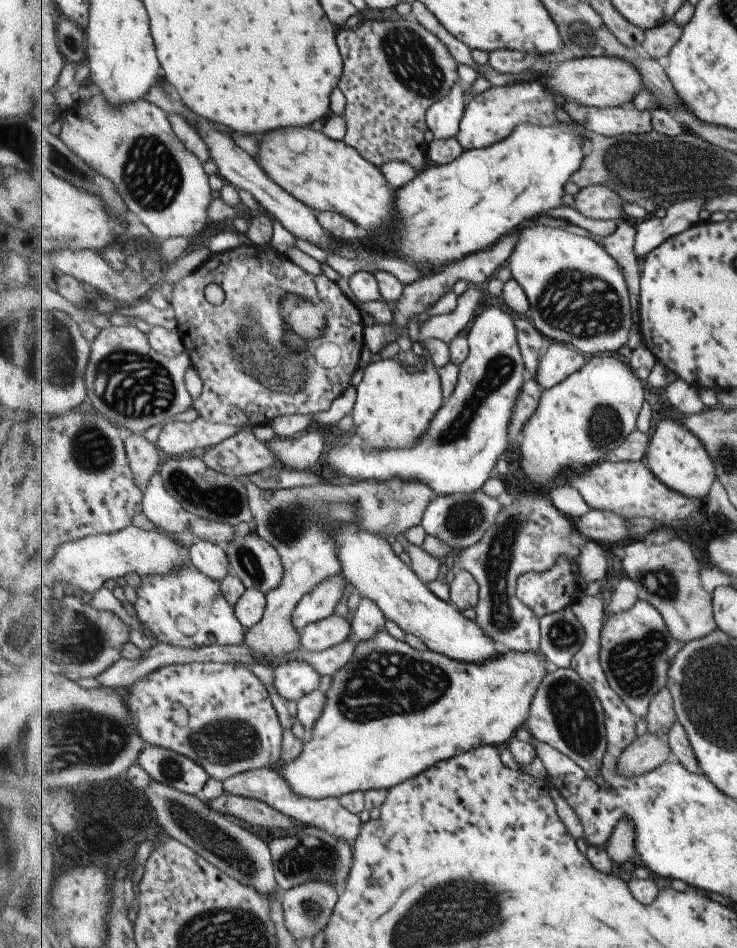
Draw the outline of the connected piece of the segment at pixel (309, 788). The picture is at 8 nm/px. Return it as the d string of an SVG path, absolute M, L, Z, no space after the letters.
M387 630L379 631L371 641L362 642L355 651L353 658L341 670L338 670L332 677L332 685L327 690L327 704L324 708L322 717L317 721L314 730L311 733L311 739L304 743L304 749L301 756L289 763L281 763L277 768L280 773L285 775L292 789L299 795L312 799L324 799L325 797L342 797L343 795L357 791L367 791L373 789L393 788L406 780L418 777L426 770L433 768L443 761L449 761L450 758L457 757L460 754L479 748L483 745L507 744L515 736L519 729L526 726L532 713L534 698L538 694L542 682L547 674L551 672L548 666L549 659L546 654L539 649L538 651L505 651L504 655L499 655L493 659L481 663L463 662L447 655L427 649L417 650L409 643L399 640Z

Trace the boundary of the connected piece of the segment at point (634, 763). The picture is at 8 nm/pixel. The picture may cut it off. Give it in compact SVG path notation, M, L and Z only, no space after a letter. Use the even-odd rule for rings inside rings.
M645 732L619 757L618 773L627 778L646 775L663 766L672 753L665 737Z

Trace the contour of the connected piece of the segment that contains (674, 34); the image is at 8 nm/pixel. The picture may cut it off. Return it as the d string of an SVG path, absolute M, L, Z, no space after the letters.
M675 20L646 30L645 42L642 47L654 59L666 61L672 48L681 40L684 26Z

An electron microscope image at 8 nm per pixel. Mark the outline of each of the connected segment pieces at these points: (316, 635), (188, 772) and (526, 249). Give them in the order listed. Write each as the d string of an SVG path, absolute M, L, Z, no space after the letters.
M333 614L326 619L309 625L302 631L302 646L309 651L324 651L340 645L349 639L354 624L349 623L347 616Z
M147 744L138 763L152 779L192 795L200 796L212 777L195 759L157 745Z
M533 221L520 229L519 240L509 257L512 276L526 290L531 303L531 321L545 337L578 348L589 358L605 352L619 352L629 340L634 310L629 285L620 264L595 238L572 233L564 228L551 228Z

